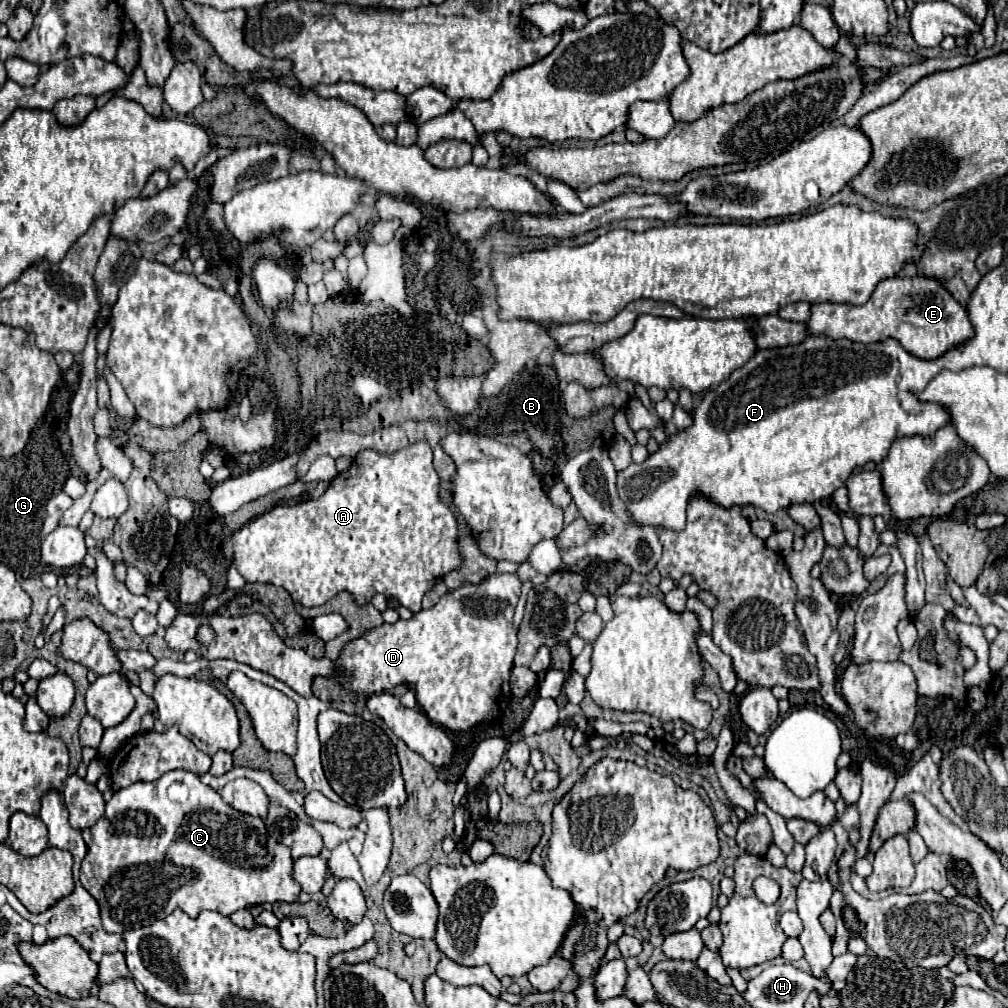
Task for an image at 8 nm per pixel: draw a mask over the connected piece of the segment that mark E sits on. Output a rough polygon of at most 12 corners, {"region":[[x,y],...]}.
{"region":[[888,278],[860,306],[812,304],[808,334],[896,338],[938,358],[974,328],[936,278]]}

